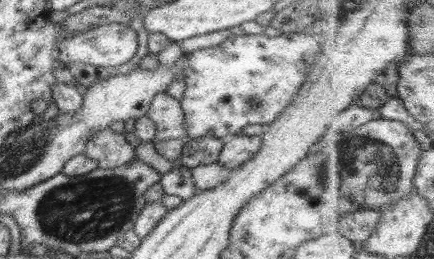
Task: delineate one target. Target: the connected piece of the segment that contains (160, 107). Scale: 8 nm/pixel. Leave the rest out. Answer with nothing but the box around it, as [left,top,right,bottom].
[145,91,186,142]

